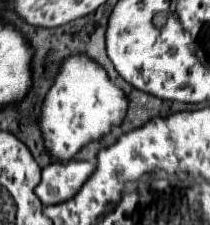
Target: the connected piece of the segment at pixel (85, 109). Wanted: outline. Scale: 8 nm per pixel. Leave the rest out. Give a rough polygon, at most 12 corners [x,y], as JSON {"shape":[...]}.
{"shape":[[73,56],[43,102],[47,150],[67,162],[121,124],[127,98]]}

